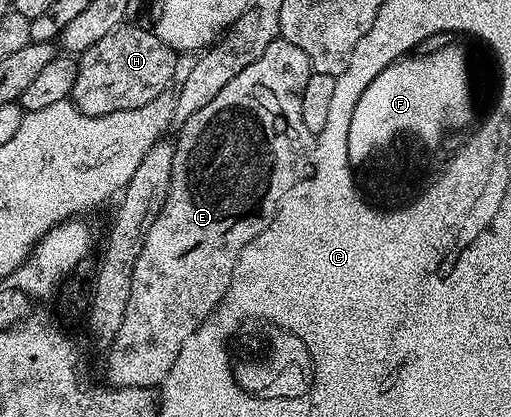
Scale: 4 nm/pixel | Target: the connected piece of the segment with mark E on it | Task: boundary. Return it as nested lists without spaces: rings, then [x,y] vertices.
[[[278,38],[275,42],[271,42],[271,46],[267,46],[267,50],[263,54],[263,58],[259,58],[259,62],[251,62],[251,66],[247,66],[247,70],[243,70],[235,78],[231,78],[231,82],[227,82],[227,86],[223,86],[223,90],[219,90],[219,94],[215,94],[215,98],[211,98],[211,102],[207,102],[207,106],[203,106],[203,110],[191,114],[191,118],[187,118],[185,123],[180,125],[181,137],[175,140],[173,150],[171,190],[167,194],[167,202],[163,206],[163,210],[159,210],[159,218],[155,218],[155,226],[151,226],[151,230],[147,230],[147,242],[143,242],[139,262],[135,262],[135,274],[131,274],[131,298],[127,298],[127,314],[123,318],[123,326],[119,326],[119,334],[115,334],[113,343],[107,348],[109,357],[105,360],[105,376],[109,379],[106,381],[112,387],[156,389],[165,383],[171,366],[175,366],[175,358],[179,358],[179,350],[183,350],[183,342],[187,342],[187,338],[191,338],[191,334],[195,334],[197,327],[209,317],[209,313],[221,303],[222,298],[227,294],[239,254],[252,240],[259,238],[259,234],[263,234],[263,230],[267,230],[269,223],[278,219],[281,203],[286,196],[296,189],[293,187],[301,179],[302,183],[310,175],[314,165],[315,133],[307,130],[307,125],[303,122],[303,86],[307,86],[310,71],[307,54],[303,54],[303,50],[299,50],[299,46]]]

